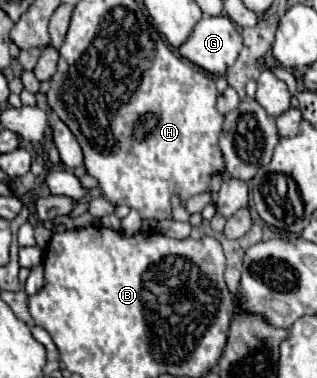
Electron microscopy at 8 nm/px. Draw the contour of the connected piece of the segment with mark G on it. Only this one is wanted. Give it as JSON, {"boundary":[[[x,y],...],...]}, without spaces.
{"boundary":[[[204,16],[178,52],[206,72],[222,76],[234,64],[240,48],[242,36],[228,16]]]}

